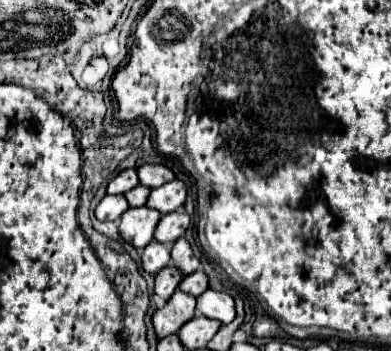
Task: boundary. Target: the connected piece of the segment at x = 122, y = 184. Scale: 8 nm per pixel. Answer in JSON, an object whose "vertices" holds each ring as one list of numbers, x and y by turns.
{"vertices":[[124,169,120,171,110,183,108,183,108,193,116,195,116,193,126,193,132,187,138,185,138,173,136,169]]}

